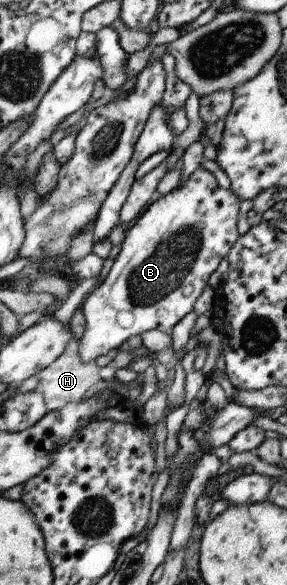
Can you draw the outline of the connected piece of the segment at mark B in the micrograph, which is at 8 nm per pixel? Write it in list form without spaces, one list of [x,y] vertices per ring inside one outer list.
[[[199,167],[190,177],[187,182],[181,187],[177,187],[168,194],[160,196],[160,198],[153,202],[146,211],[138,218],[135,225],[126,231],[125,242],[121,245],[121,251],[114,260],[111,271],[105,278],[104,282],[95,288],[94,291],[88,295],[88,298],[82,305],[82,311],[86,318],[86,331],[83,338],[79,341],[79,356],[84,363],[92,363],[95,359],[101,356],[113,357],[120,348],[125,347],[127,339],[131,339],[133,335],[144,336],[146,332],[152,330],[165,331],[171,334],[172,330],[189,314],[194,311],[197,301],[205,292],[209,285],[211,275],[219,269],[221,261],[225,257],[230,256],[230,252],[234,249],[235,243],[242,237],[237,231],[237,221],[239,221],[240,208],[243,201],[231,190],[221,189],[215,175],[210,170],[207,171],[205,167]]]

